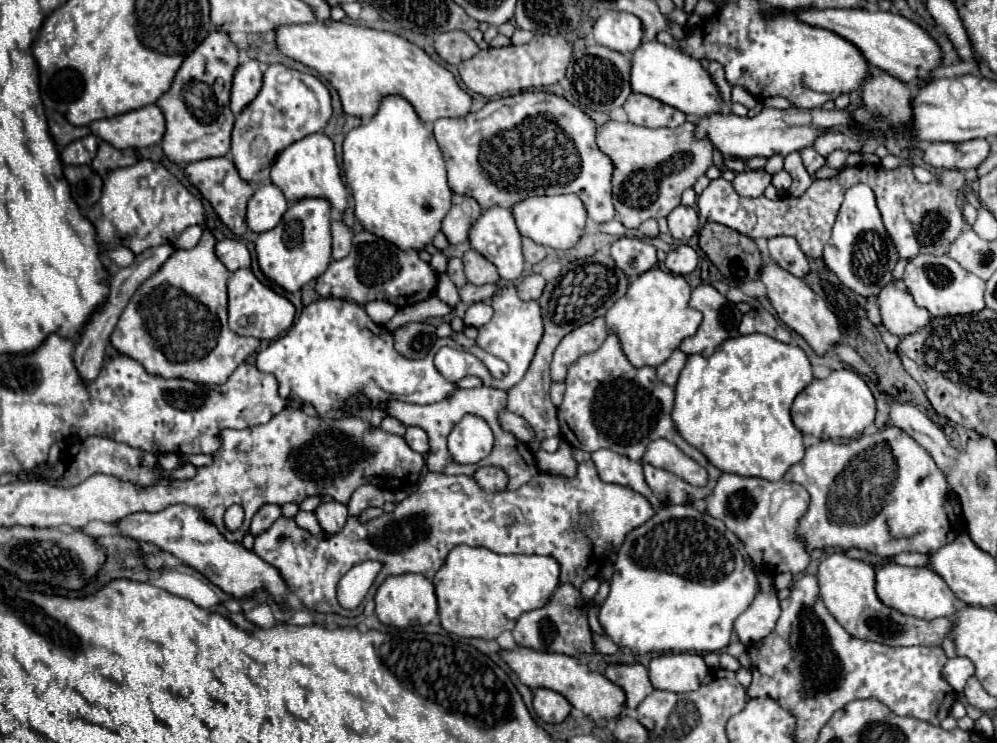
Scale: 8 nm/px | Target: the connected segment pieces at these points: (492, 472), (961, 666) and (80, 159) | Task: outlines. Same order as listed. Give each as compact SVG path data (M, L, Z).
M494 466L479 468L474 473L473 478L486 492L500 492L506 488L506 482L508 482L506 472L500 468L494 468Z
M956 656L946 662L942 676L956 693L961 693L966 685L966 680L972 676L972 672L974 672L974 664L964 656Z
M84 136L80 140L70 142L62 152L60 158L64 164L90 164L92 158L96 156L98 148L98 138L96 136Z

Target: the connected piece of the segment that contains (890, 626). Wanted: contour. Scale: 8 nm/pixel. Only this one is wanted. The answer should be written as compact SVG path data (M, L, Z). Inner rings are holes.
M840 554L826 556L818 566L818 584L820 584L820 598L824 600L830 614L852 634L864 640L874 640L888 646L940 646L946 636L950 636L954 628L952 618L934 618L922 620L914 616L906 616L894 608L882 604L876 594L876 576L872 564L864 560L856 560Z

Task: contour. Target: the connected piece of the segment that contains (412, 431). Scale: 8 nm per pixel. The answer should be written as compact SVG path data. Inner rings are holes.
M410 426L404 434L404 440L406 444L414 450L414 452L420 452L420 454L426 454L428 452L428 434L418 428L418 426Z

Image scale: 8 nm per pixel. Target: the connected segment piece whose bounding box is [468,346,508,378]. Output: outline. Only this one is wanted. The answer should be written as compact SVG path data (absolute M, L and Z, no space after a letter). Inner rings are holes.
M472 346L472 348L468 348L468 352L472 352L474 356L478 356L478 358L486 364L486 368L490 370L490 374L492 374L494 378L502 378L502 376L508 372L508 366L506 366L506 362L504 362L504 360L498 360L496 356L492 356L492 354L484 352L482 348Z

